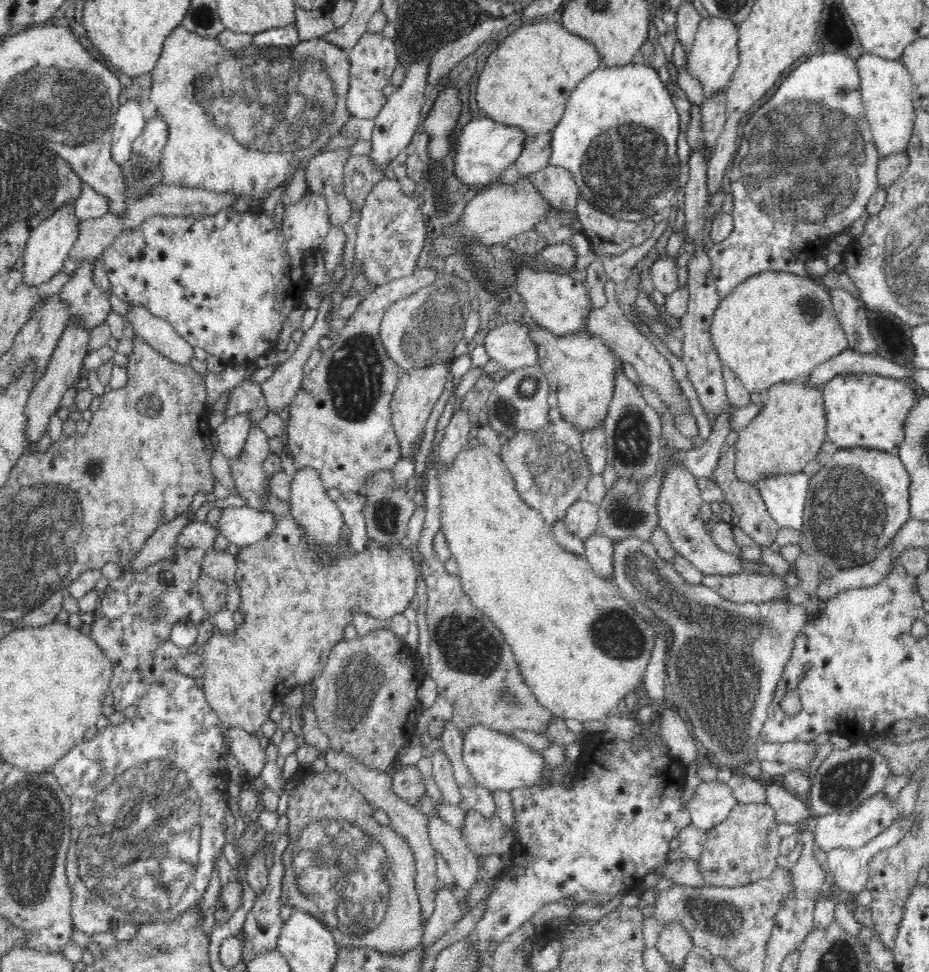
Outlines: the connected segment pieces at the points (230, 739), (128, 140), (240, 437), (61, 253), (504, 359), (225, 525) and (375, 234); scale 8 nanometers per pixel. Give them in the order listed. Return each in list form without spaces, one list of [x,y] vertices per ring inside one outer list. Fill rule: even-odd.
[[[223,728],[222,734],[225,745],[229,746],[229,755],[246,767],[245,786],[252,788],[252,781],[261,774],[267,762],[260,740],[241,728]]]
[[[136,98],[120,105],[113,122],[110,148],[113,161],[119,166],[124,165],[131,158],[131,146],[134,140],[142,134],[145,127],[144,115],[140,103]]]
[[[245,416],[228,417],[214,430],[213,437],[218,452],[227,459],[237,457],[246,444],[250,428],[251,421]]]
[[[66,204],[32,230],[25,246],[24,258],[22,258],[24,266],[21,270],[24,272],[24,285],[26,287],[39,287],[61,272],[64,260],[78,238],[79,224],[80,220],[77,219],[73,211],[73,205]]]
[[[520,322],[490,330],[484,346],[490,361],[499,363],[506,372],[537,364],[537,345],[532,341],[531,330]]]
[[[242,506],[223,509],[217,528],[230,543],[240,548],[266,539],[274,524],[276,517],[270,511]]]
[[[384,176],[380,182],[374,184],[361,208],[361,217],[357,224],[354,271],[356,272],[356,267],[362,265],[364,278],[376,287],[398,278],[411,276],[417,269],[417,261],[424,248],[424,240],[426,240],[426,229],[424,229],[424,218],[420,206],[412,195],[405,195],[400,190],[399,182],[400,179],[390,179]]]

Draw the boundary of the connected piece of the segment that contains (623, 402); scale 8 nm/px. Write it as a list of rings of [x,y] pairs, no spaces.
[[[618,367],[614,376],[613,395],[608,413],[604,418],[607,463],[616,470],[617,478],[631,478],[631,480],[642,482],[648,476],[656,474],[660,461],[664,444],[661,437],[660,417],[654,408],[644,400],[638,386],[632,383]]]

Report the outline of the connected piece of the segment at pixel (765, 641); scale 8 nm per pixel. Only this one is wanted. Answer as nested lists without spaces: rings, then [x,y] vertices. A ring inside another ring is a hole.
[[[632,537],[613,544],[613,583],[631,601],[646,604],[655,612],[655,623],[673,632],[665,659],[666,677],[673,692],[670,700],[674,707],[686,711],[692,723],[693,738],[714,755],[718,767],[736,771],[750,763],[751,753],[761,742],[760,730],[767,718],[774,690],[792,656],[794,640],[808,623],[808,610],[802,604],[786,601],[744,604],[725,601],[714,589],[685,583],[674,570],[673,563],[658,557],[649,541]]]

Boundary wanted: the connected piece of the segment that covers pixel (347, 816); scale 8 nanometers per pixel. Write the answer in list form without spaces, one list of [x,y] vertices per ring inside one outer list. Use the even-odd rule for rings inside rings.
[[[302,766],[288,769],[287,813],[281,818],[290,821],[287,832],[292,840],[292,869],[295,871],[299,891],[312,899],[312,908],[334,934],[341,946],[364,947],[398,954],[408,952],[421,944],[421,904],[415,886],[415,858],[403,836],[392,826],[380,826],[372,817],[372,804],[356,791],[343,775],[326,768],[322,774],[304,771]]]

